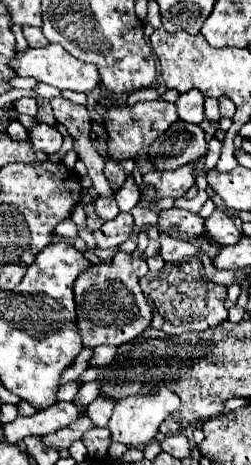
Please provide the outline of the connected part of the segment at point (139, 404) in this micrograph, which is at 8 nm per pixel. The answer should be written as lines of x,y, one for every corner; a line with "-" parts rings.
161,388
157,394
139,394
139,396
123,398
115,404
113,416
107,424
107,428
111,432
111,440
121,442
127,448
143,448
155,438
159,424
177,408
179,408
179,398
177,398
177,394
169,392
167,388

